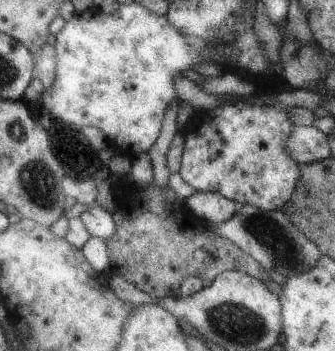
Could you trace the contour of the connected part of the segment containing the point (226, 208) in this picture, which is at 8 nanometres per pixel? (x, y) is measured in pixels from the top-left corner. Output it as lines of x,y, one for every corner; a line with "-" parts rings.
197,191
185,200
186,208
201,223
219,224
231,220
241,206
219,193

